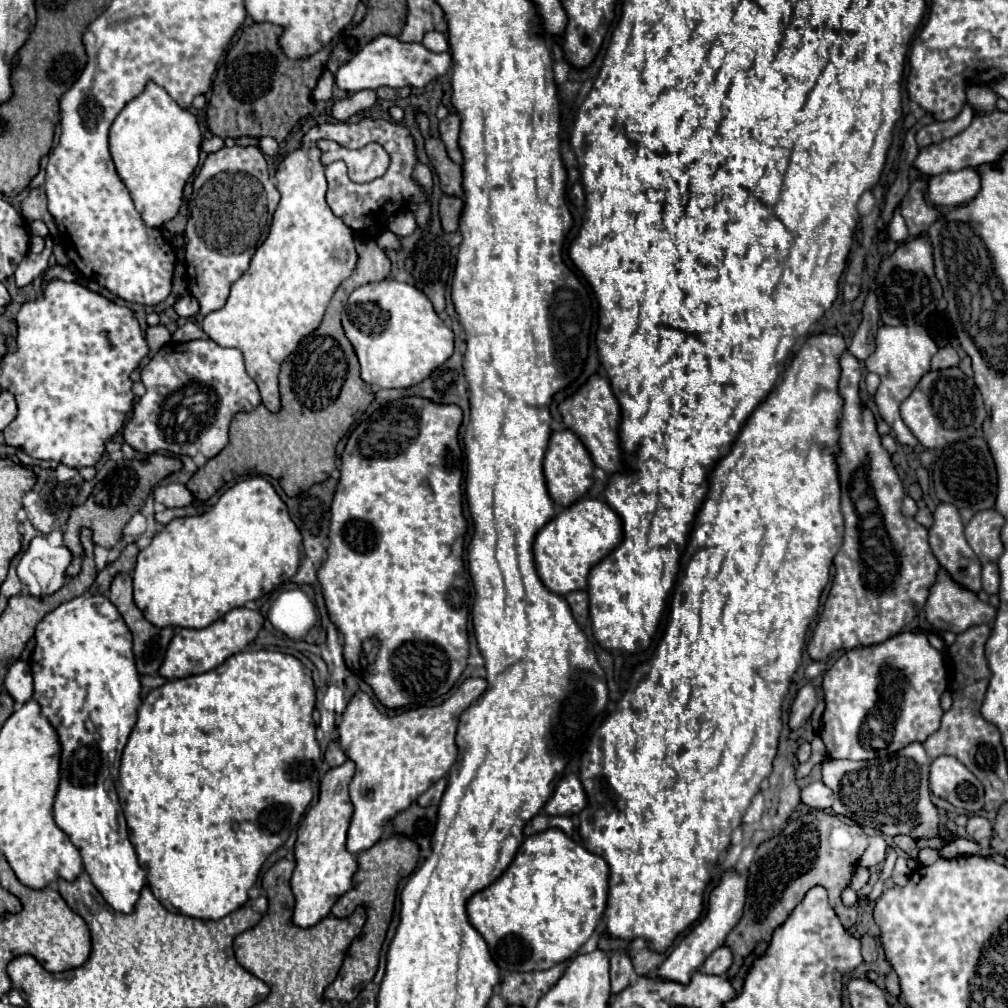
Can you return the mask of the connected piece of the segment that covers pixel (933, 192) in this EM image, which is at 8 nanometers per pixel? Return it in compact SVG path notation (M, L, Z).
M976 168L944 172L930 178L928 198L936 206L958 206L970 202L980 192L980 174Z

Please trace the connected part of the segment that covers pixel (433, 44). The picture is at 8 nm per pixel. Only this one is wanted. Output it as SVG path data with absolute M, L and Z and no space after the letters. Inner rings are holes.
M428 32L424 36L424 42L422 42L430 52L448 52L450 46L448 46L448 40L444 34L440 32Z

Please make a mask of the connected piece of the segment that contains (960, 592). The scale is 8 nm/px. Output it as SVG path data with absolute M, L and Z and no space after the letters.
M940 570L938 574L938 580L936 584L930 588L930 596L928 596L928 602L926 602L926 620L940 632L954 632L954 634L960 634L964 630L968 630L970 626L978 626L978 624L990 624L996 616L996 610L978 600L976 594L972 594L970 590L964 590L962 586L958 586L956 582L952 582L952 578Z

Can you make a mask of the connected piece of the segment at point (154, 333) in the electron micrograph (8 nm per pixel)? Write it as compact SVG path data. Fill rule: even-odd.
M158 324L158 326L150 326L148 328L148 332L146 332L146 342L148 342L148 346L150 346L150 352L148 352L148 356L140 362L140 366L132 372L132 380L140 380L140 370L152 360L152 356L164 346L164 344L168 344L172 340L172 336L170 336L170 332L168 332L168 328L166 326L162 326L162 324Z

